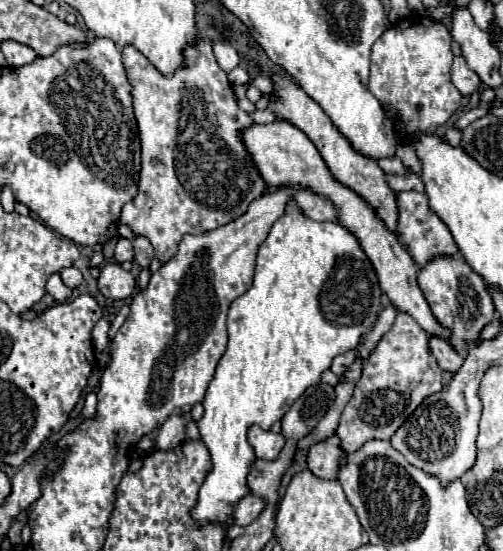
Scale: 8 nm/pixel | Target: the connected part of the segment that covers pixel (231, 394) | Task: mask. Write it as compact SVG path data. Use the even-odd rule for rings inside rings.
M290 198L284 216L274 222L268 238L258 248L250 290L230 304L228 348L216 366L216 374L202 402L204 416L198 422L198 430L202 442L210 450L212 470L200 488L196 508L192 510L198 524L228 522L232 518L232 506L248 494L246 474L254 460L254 450L250 450L250 444L246 442L246 430L252 424L268 430L286 414L286 410L290 410L294 400L308 386L320 382L320 374L330 368L338 354L356 348L378 318L380 296L382 292L376 272L358 238L338 222L310 220L304 216L296 200Z

